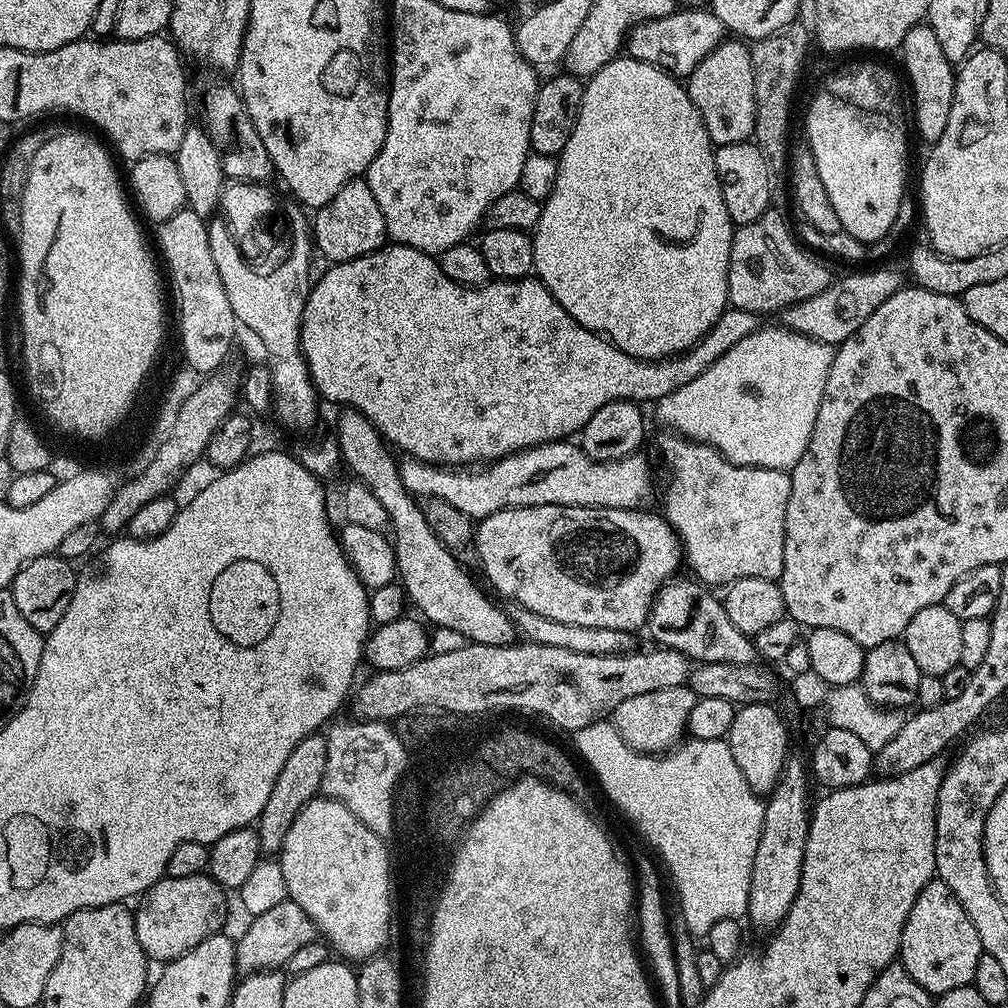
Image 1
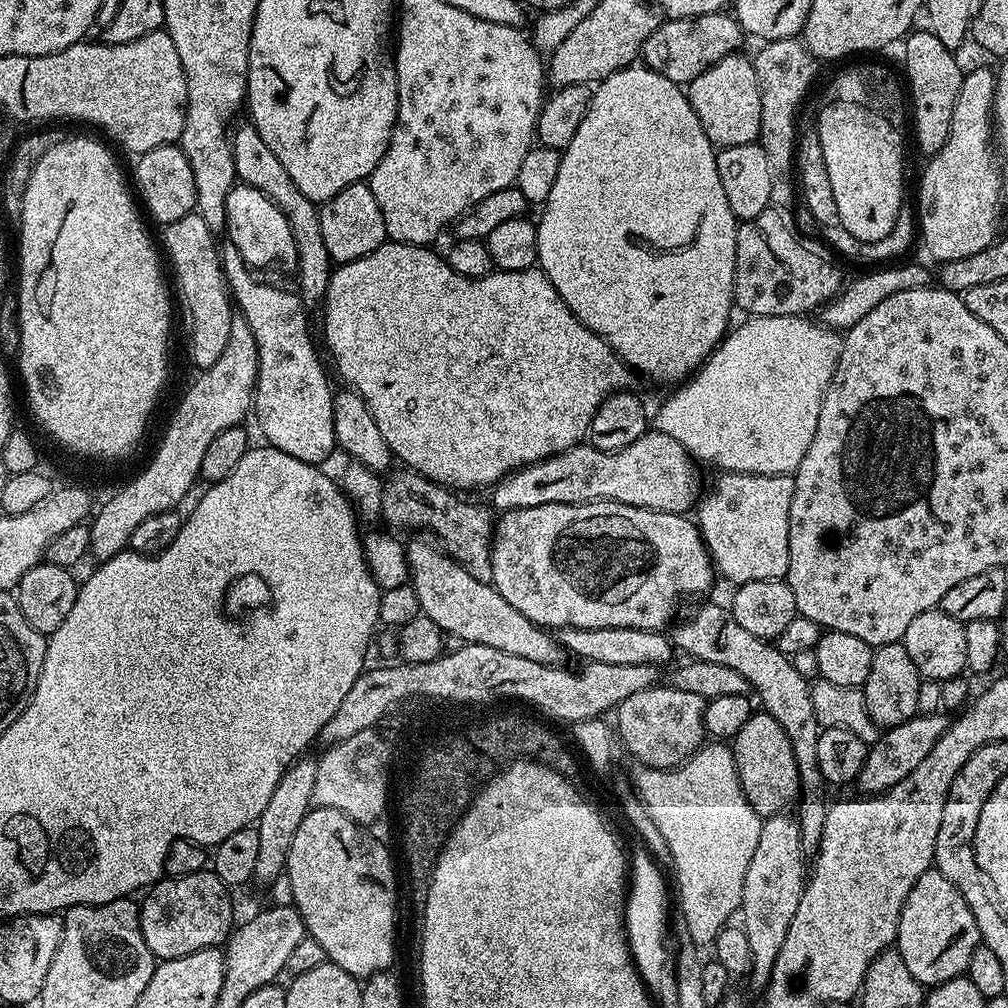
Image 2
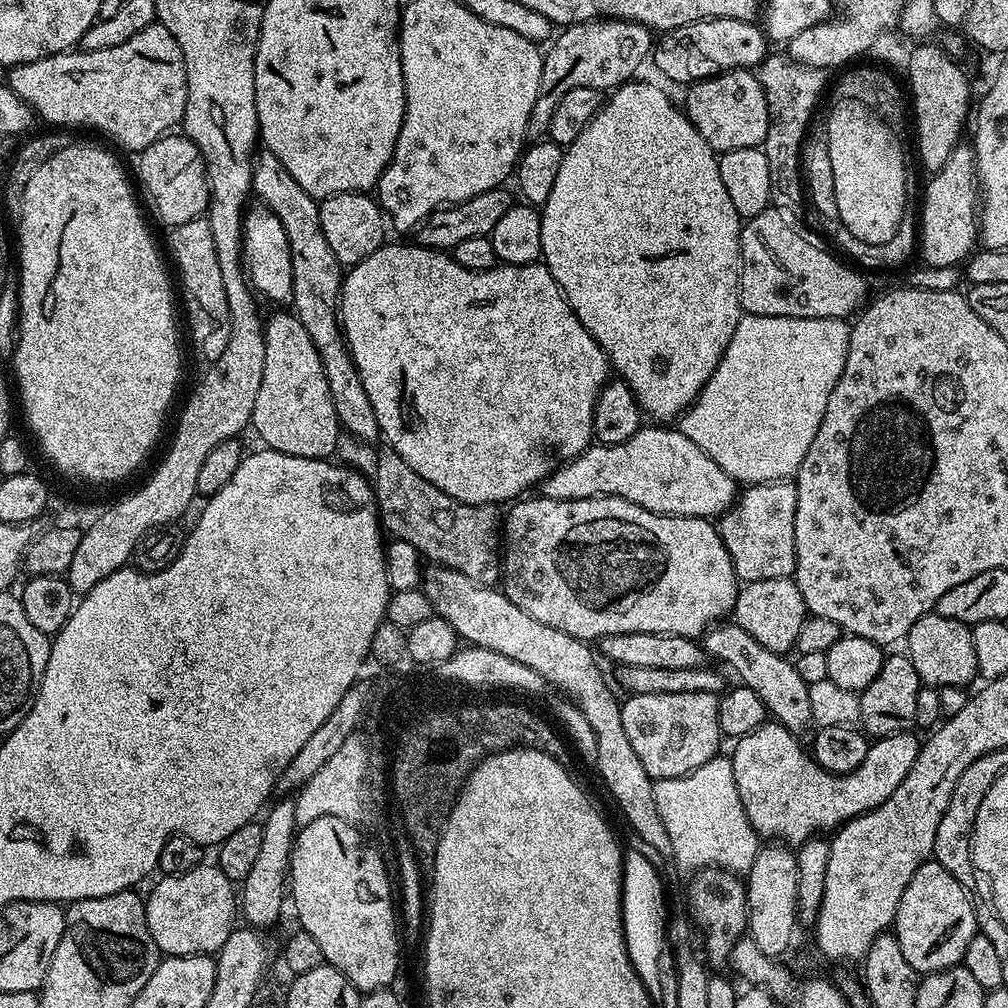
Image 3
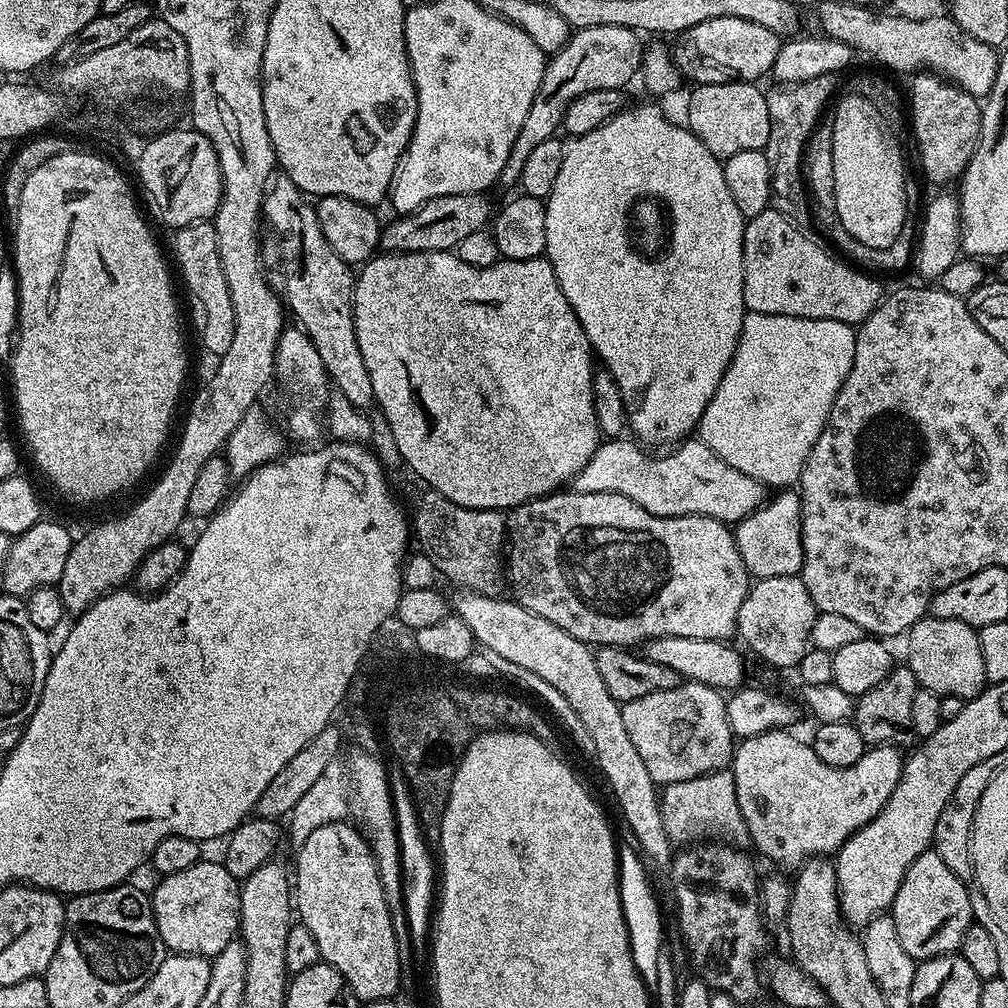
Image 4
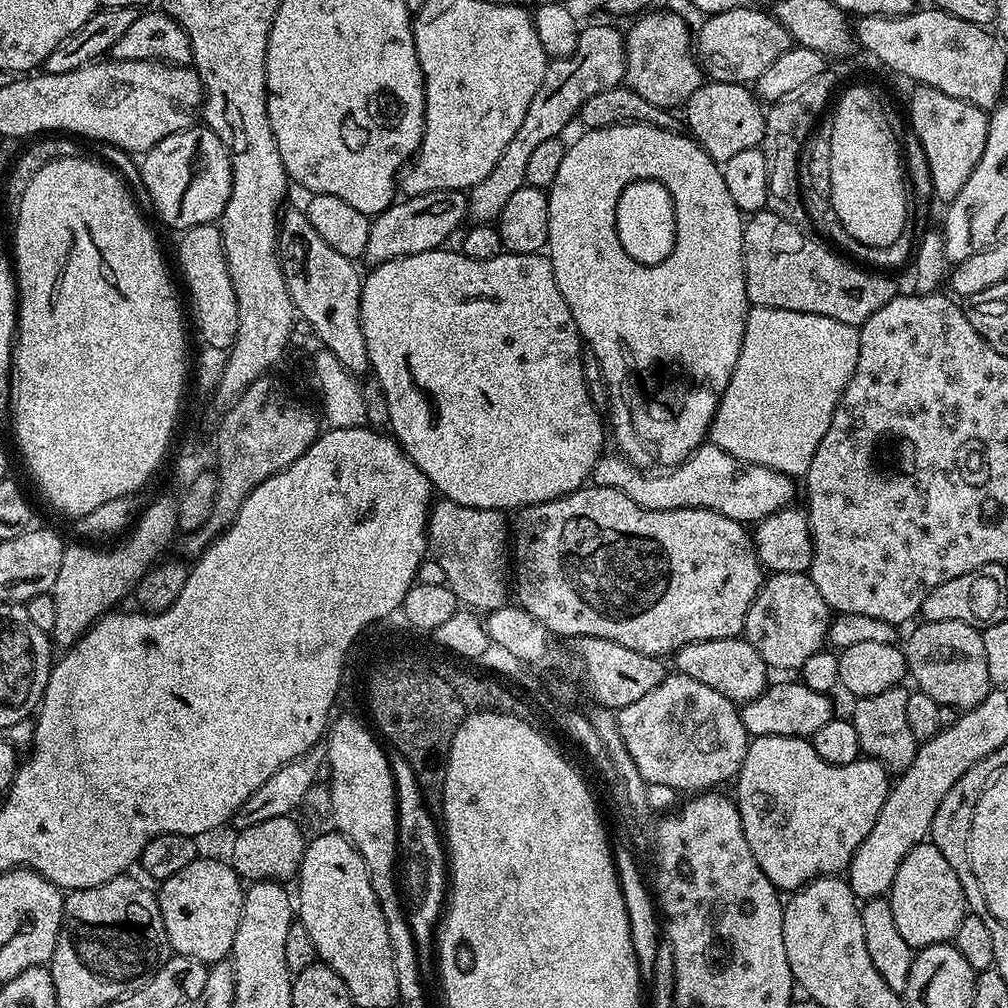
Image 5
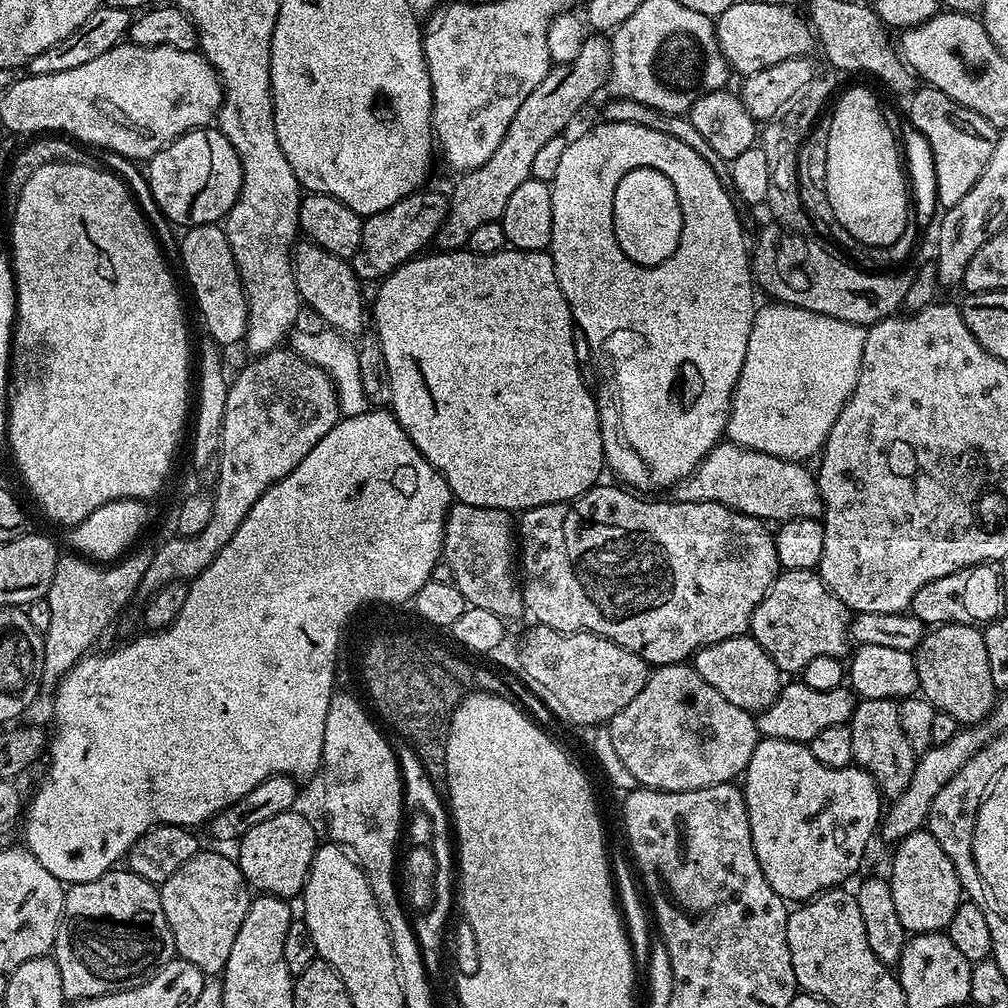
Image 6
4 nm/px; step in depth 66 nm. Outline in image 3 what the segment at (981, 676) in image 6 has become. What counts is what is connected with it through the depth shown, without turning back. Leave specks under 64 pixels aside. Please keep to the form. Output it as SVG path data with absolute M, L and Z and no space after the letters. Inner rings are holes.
M929 614L918 618L918 622L910 626L907 644L906 654L910 662L914 662L914 670L918 670L918 678L925 685L939 690L946 686L968 686L972 679L977 679L972 629L969 625L954 618Z

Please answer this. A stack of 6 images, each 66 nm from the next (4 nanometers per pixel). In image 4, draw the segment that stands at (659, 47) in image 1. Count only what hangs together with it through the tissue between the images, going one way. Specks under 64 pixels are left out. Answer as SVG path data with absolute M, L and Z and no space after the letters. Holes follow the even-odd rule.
M710 18L710 22L702 22L679 37L680 45L674 48L676 67L681 77L692 79L696 84L721 84L727 80L759 81L759 76L767 77L774 66L774 58L778 58L781 37L774 30L760 26L746 18Z

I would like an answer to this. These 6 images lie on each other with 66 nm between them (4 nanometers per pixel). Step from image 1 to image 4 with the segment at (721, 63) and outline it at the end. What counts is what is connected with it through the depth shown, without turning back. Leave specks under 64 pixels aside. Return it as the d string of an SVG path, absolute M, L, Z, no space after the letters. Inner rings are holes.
M727 80L721 84L696 84L688 96L688 131L723 162L742 150L762 150L770 142L768 97L747 80Z

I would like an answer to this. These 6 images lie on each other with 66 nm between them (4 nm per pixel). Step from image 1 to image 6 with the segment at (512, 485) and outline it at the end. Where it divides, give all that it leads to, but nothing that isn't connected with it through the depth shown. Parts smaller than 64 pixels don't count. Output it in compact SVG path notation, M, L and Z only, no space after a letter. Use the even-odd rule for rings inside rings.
M721 442L714 445L700 465L689 474L685 480L675 485L674 496L677 500L686 502L718 502L727 508L738 510L747 516L753 516L765 522L783 522L823 517L824 503L820 501L820 491L816 485L815 475L807 472L803 463L794 460L774 458L765 452L756 452L752 448L743 448L731 442Z

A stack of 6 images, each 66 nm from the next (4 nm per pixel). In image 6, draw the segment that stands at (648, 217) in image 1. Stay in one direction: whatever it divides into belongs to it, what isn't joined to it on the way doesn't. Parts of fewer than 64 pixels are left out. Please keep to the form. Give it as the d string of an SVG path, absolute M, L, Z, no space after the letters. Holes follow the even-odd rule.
M600 122L597 124L597 128L582 133L577 140L569 139L566 154L562 154L562 162L558 166L558 174L554 174L554 178L550 181L552 190L550 255L554 262L554 270L558 274L558 286L572 311L572 323L579 332L586 336L594 364L599 375L603 377L598 384L596 407L600 409L605 421L614 419L616 411L620 408L620 428L616 424L608 423L602 427L602 442L607 459L610 461L610 468L620 472L621 478L625 480L623 483L629 489L644 490L640 488L668 487L671 489L681 480L685 480L702 463L714 445L721 443L728 427L728 415L732 409L732 392L742 374L742 362L746 362L746 342L750 342L750 326L758 307L750 263L750 248L749 245L744 245L744 228L740 225L739 214L736 213L738 204L733 193L720 181L718 174L714 174L714 170L710 170L710 162L706 162L706 158L702 158L702 154L690 150L690 146L686 146L686 142L678 142L678 138L674 138L662 130L646 130L646 126L634 126L626 122L617 124ZM640 167L653 168L670 178L670 182L674 184L674 189L678 192L678 202L681 203L682 208L682 234L677 249L668 260L652 267L634 263L619 249L618 242L615 240L614 222L611 218L615 187L618 186L620 176Z

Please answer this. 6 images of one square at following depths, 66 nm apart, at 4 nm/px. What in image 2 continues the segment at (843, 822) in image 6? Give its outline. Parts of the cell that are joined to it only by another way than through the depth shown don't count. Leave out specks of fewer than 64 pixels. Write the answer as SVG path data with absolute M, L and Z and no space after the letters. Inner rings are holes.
M763 710L753 711L752 717L738 730L738 734L730 741L732 757L736 763L736 773L744 796L752 809L767 818L788 810L797 803L800 795L800 771L794 762L794 750L790 746L790 738L786 738L786 730L770 714ZM917 714L911 720L881 731L876 743L869 747L866 762L854 781L855 787L860 787L864 794L879 794L898 786L898 782L902 782L902 778L906 778L906 774L915 770L922 758L934 750L934 742L942 738L949 723L949 717L944 714Z

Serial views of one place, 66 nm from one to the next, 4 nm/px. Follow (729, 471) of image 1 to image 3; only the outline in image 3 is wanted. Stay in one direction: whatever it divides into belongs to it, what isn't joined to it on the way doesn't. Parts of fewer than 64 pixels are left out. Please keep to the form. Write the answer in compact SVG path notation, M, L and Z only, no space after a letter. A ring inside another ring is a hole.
M791 479L745 487L736 503L718 520L720 537L734 562L737 581L789 578L796 570L794 514L798 490Z

